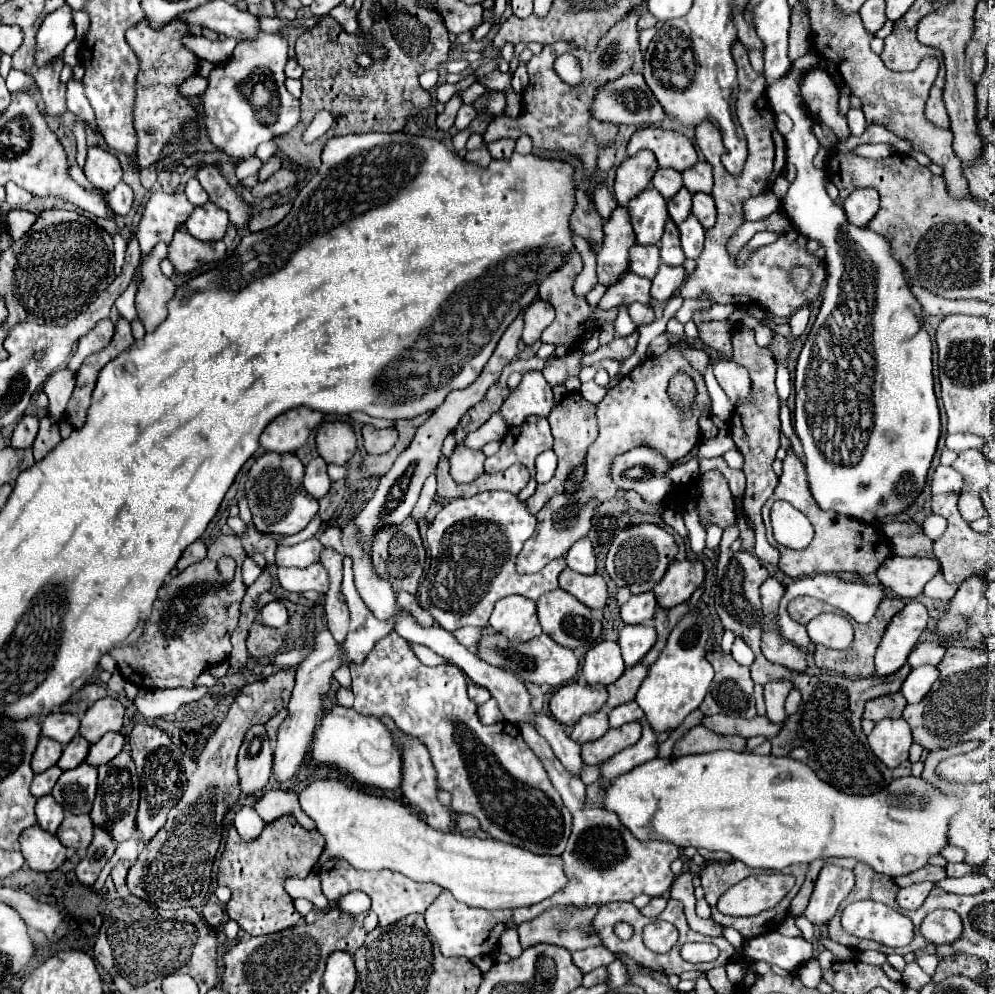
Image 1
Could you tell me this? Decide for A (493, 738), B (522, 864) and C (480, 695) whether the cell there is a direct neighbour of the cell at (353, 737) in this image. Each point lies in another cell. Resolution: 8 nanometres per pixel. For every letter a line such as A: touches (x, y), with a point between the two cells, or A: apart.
A: touches (362, 713)
B: touches (355, 782)
C: apart

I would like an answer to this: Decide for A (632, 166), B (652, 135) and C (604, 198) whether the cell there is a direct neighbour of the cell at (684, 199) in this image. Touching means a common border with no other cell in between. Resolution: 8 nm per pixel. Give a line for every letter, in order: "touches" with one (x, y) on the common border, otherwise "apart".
A: apart
B: apart
C: apart

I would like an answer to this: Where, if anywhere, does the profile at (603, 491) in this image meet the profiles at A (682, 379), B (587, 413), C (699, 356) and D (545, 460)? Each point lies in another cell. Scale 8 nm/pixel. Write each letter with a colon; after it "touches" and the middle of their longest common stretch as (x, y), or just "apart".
A: touches (695, 389)
B: touches (596, 436)
C: touches (691, 363)
D: apart

